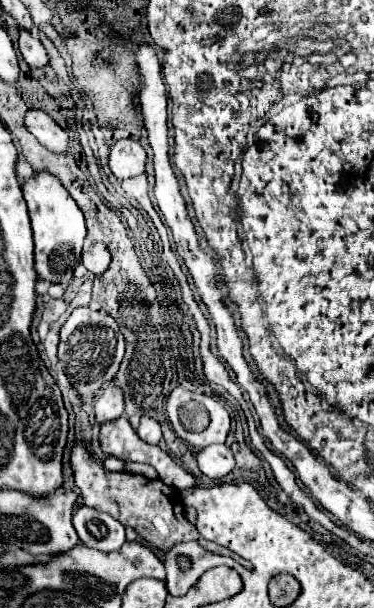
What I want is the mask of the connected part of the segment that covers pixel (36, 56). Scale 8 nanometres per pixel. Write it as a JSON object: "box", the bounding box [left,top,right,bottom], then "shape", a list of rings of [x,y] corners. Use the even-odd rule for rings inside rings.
{"box":[19,30,47,68],"shape":[[[19,30],[19,52],[23,54],[25,62],[33,68],[41,68],[41,66],[47,66],[47,52],[41,44],[41,40],[37,36],[33,36],[31,32],[27,30]]]}

